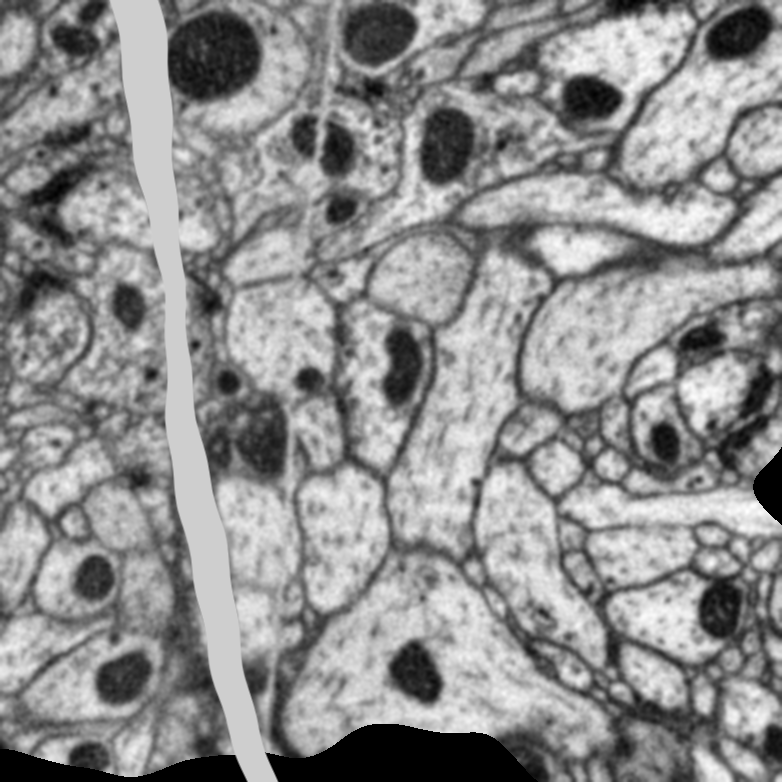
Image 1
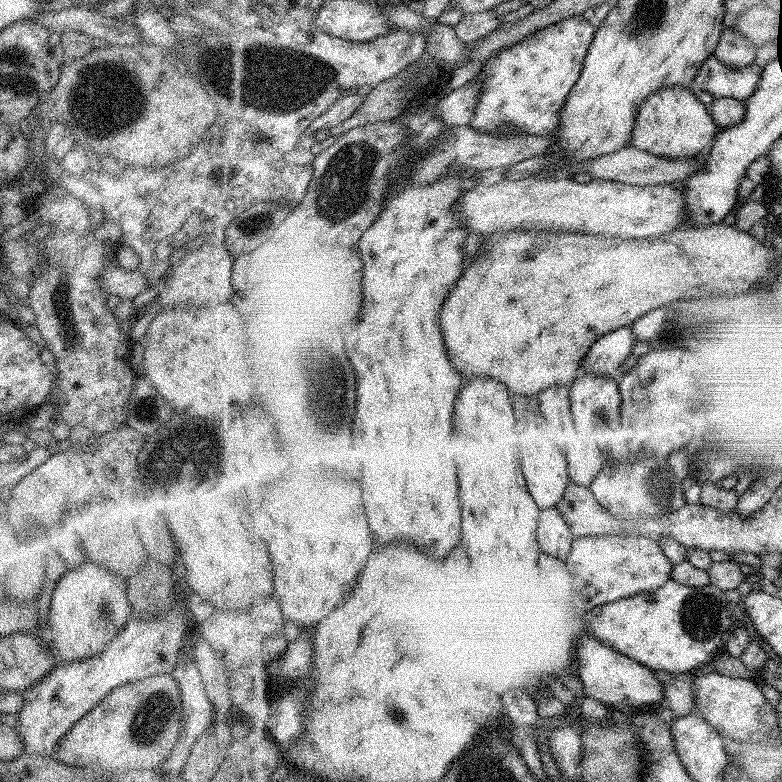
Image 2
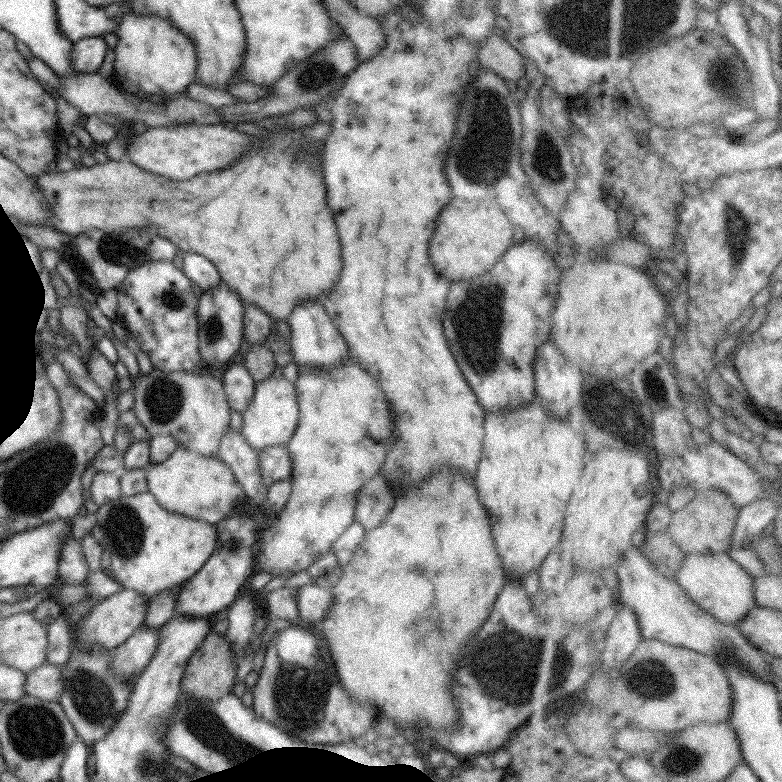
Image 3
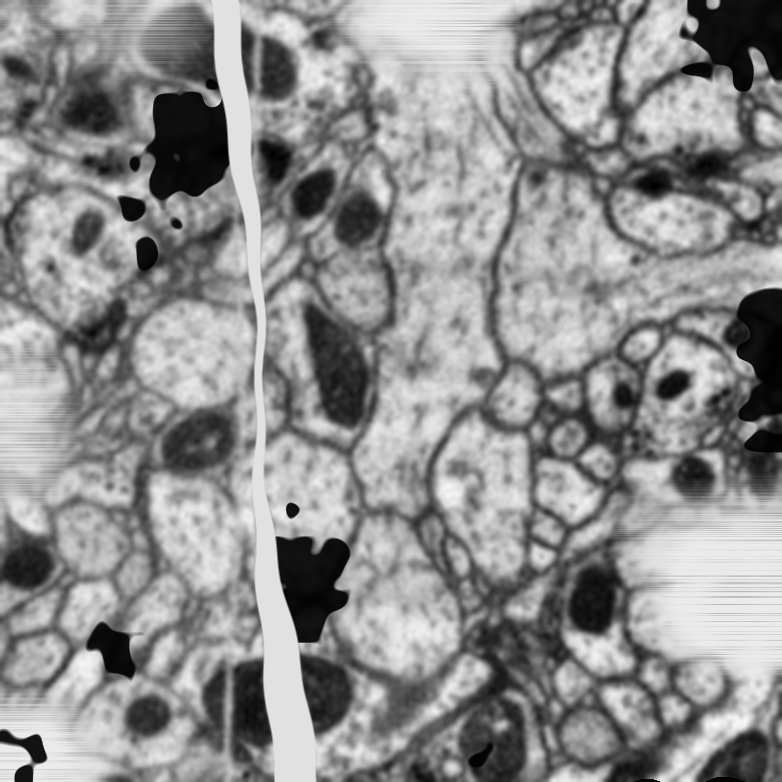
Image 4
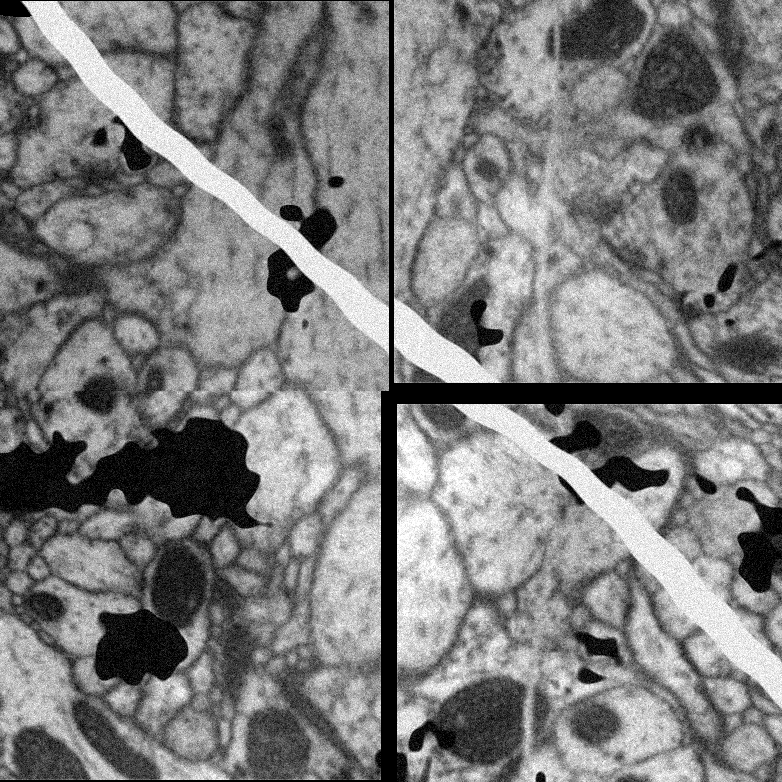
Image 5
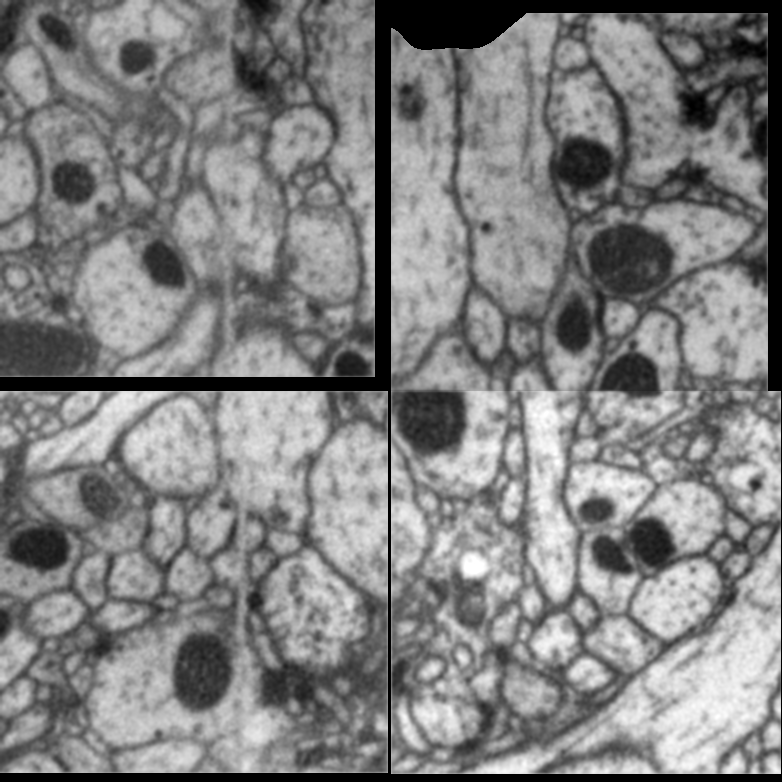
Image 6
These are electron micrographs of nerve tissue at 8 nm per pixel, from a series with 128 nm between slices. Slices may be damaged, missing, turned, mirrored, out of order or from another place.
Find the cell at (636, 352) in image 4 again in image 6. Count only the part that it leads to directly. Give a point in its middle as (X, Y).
(621, 317)

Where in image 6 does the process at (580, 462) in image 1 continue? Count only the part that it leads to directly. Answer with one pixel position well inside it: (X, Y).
(599, 495)

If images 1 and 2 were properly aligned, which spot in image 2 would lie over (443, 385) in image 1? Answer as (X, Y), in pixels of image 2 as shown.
(374, 398)

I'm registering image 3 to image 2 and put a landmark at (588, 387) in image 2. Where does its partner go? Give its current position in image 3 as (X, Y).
(223, 313)

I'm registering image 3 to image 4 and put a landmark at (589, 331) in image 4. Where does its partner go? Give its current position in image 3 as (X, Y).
(244, 249)

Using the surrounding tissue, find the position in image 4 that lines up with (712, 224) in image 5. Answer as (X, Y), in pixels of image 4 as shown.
(52, 235)

